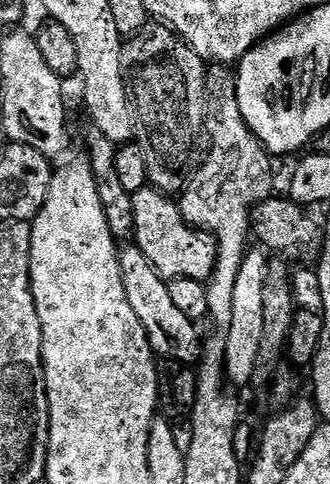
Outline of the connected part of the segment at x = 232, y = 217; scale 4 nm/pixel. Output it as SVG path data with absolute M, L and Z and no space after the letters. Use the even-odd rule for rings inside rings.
M214 63L206 71L206 128L205 140L210 141L210 154L202 166L197 166L198 174L186 182L186 188L177 198L176 204L182 218L195 229L203 229L210 233L218 244L218 258L214 273L205 282L208 291L209 320L219 325L219 330L226 330L232 323L232 294L236 287L236 275L240 275L240 263L246 258L248 242L252 237L252 214L254 209L269 199L275 192L274 165L271 154L266 152L262 140L248 127L244 115L240 115L240 99L238 98L238 79L233 68L222 63Z

